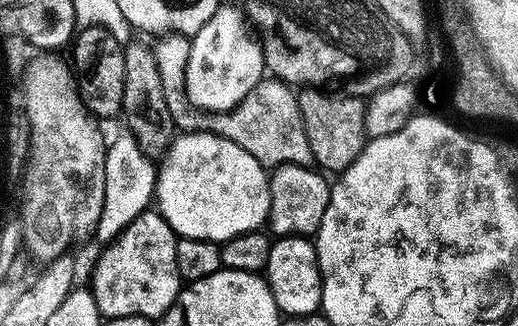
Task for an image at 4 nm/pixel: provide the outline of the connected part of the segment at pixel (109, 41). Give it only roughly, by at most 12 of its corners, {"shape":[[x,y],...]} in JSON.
{"shape":[[88,25],[70,68],[96,118],[124,107],[124,46]]}

